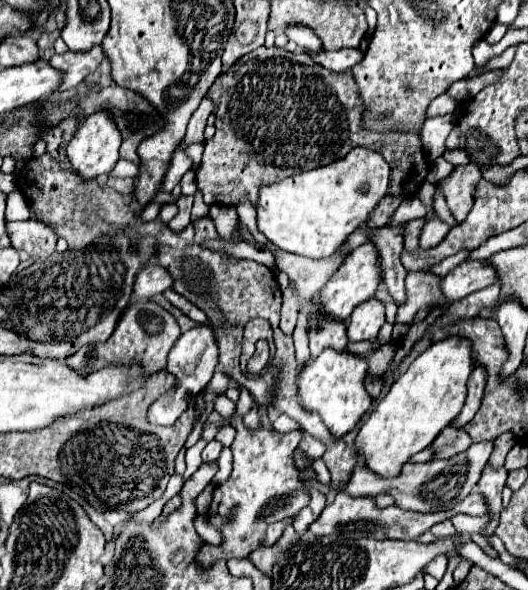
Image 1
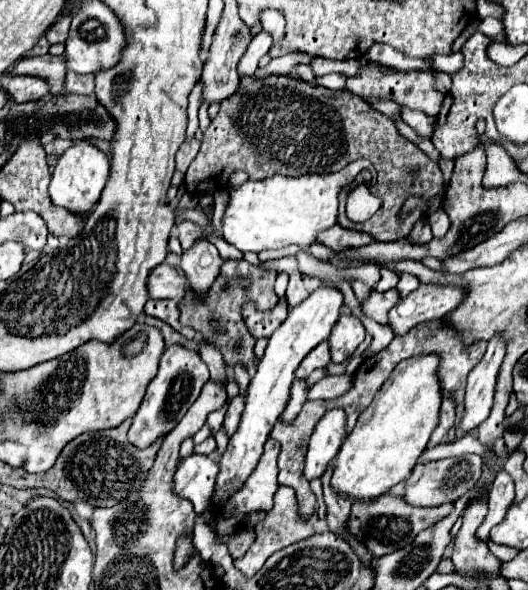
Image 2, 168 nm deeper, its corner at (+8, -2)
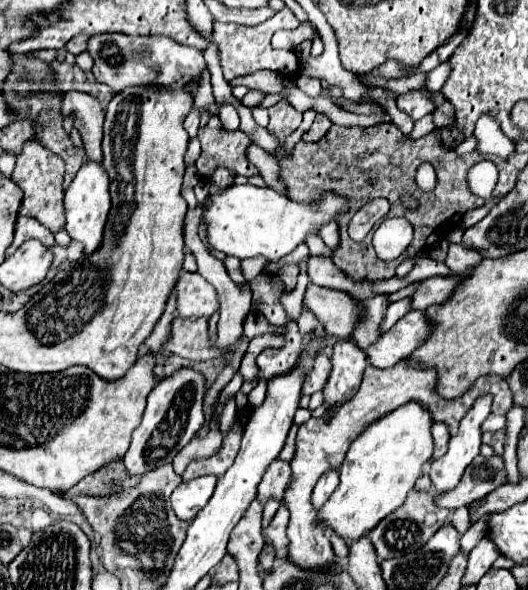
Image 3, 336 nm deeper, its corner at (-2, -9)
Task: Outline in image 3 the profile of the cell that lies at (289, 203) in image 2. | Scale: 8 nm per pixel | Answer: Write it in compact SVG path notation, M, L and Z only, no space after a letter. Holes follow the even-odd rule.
M246 183L214 193L204 219L208 223L208 243L214 249L238 259L264 257L266 261L278 261L296 245L304 243L310 233L320 233L328 221L336 221L348 211L350 199L334 191L322 193L316 201L300 203L270 187L254 187Z

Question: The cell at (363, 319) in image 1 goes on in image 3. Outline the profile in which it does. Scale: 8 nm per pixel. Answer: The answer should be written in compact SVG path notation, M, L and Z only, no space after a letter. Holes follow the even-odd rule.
M340 339L332 349L332 373L324 387L324 401L328 407L348 401L362 381L362 373L368 365L364 349L360 349L352 339Z

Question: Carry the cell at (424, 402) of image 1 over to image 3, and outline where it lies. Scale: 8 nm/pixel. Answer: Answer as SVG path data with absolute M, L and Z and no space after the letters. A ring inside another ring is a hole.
M408 401L384 417L372 421L350 445L340 467L340 485L322 505L318 519L332 527L344 539L366 535L380 519L398 509L416 479L422 477L424 465L432 459L432 413L418 401Z

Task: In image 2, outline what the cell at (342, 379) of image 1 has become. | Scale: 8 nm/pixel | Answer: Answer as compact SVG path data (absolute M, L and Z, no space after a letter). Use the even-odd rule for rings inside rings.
M342 408L328 410L328 414L316 424L316 430L308 444L306 468L304 468L304 478L308 482L322 478L328 464L338 454L344 440L344 424L346 424L346 414Z

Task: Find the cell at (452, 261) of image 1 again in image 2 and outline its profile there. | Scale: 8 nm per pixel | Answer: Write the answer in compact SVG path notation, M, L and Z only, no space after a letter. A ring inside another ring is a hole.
M400 274L400 282L398 282L396 290L398 290L400 298L404 298L404 296L408 296L412 290L416 290L418 286L420 286L420 282L418 282L416 276L412 276L412 274Z

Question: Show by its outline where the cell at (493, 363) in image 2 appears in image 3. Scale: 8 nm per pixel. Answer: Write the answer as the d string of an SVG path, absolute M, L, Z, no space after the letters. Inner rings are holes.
M480 395L472 405L470 413L460 421L460 431L450 439L448 453L436 461L432 461L430 479L438 493L454 489L464 473L464 469L472 463L472 459L480 453L482 445L482 423L490 415L492 395Z

